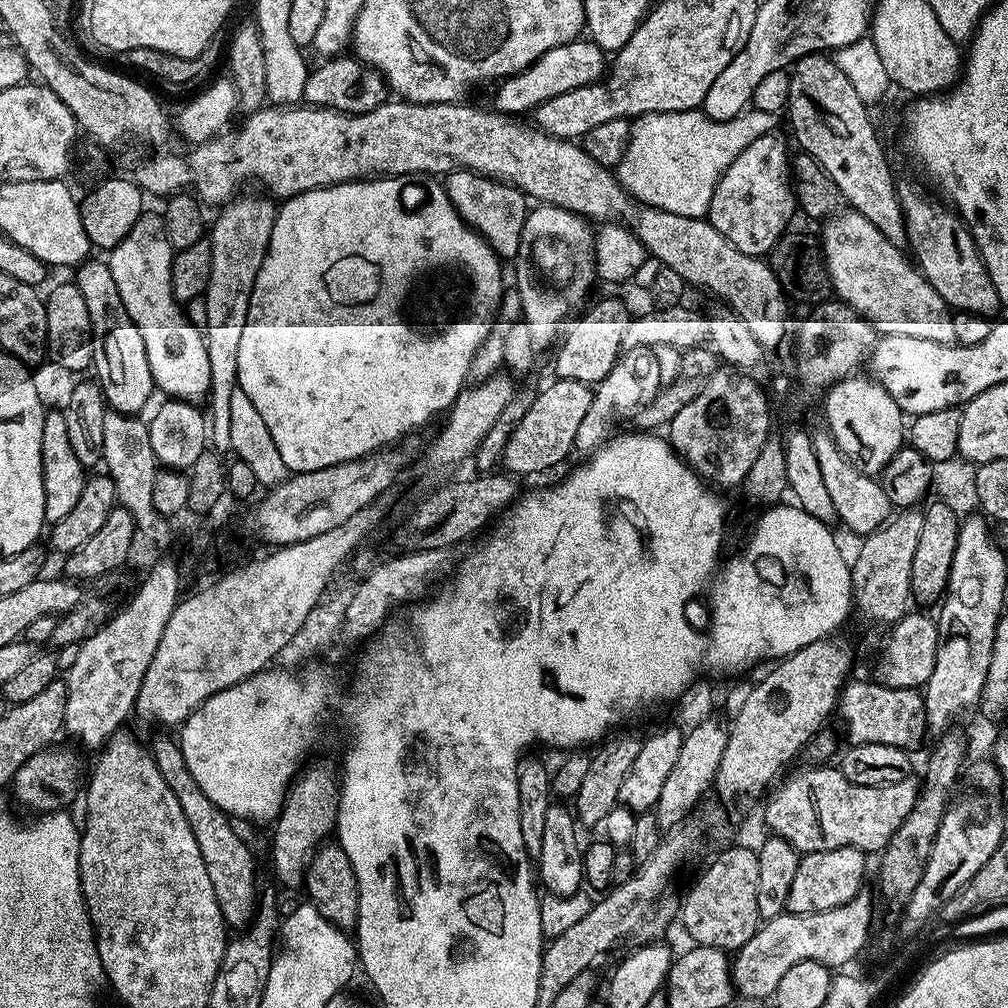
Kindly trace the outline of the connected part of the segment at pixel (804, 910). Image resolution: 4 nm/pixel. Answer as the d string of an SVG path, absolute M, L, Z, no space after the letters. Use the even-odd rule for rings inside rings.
M842 846L838 850L822 850L821 852L805 852L800 857L798 874L794 874L794 882L790 886L787 911L793 912L795 916L802 914L814 914L822 910L834 910L836 906L842 906L850 902L865 887L864 871L867 870L866 853L861 848Z

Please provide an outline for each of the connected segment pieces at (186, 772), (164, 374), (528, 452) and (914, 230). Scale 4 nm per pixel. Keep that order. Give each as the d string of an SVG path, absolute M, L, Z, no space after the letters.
M168 736L158 737L150 744L150 751L162 778L166 778L166 786L174 790L178 806L182 806L182 814L186 814L186 822L190 826L190 834L194 834L194 842L198 842L198 850L202 850L202 862L206 862L206 874L210 874L210 886L214 886L214 898L218 898L225 925L232 927L233 924L236 930L251 925L258 907L256 860L235 828L233 817L206 798L194 774L190 774L190 766L186 766L186 758L182 758L180 745L173 737L172 740Z
M141 215L124 240L113 246L106 256L110 274L114 274L114 286L122 298L126 314L138 326L142 334L142 346L146 346L146 362L150 362L153 385L172 398L176 392L176 376L210 376L210 360L207 357L205 333L196 329L184 317L185 310L172 292L172 261L174 249L168 240L163 215Z
M556 378L553 381L549 388L544 388L537 394L532 409L517 419L510 434L510 442L506 442L502 464L517 477L528 476L531 472L544 472L547 468L562 463L576 448L578 426L582 426L582 418L590 408L594 397L593 389L573 380Z
M901 187L898 195L908 227L908 244L916 255L914 260L919 272L934 286L948 307L983 318L992 318L996 311L1001 311L1000 295L968 225L951 211L932 208L931 202L912 188Z

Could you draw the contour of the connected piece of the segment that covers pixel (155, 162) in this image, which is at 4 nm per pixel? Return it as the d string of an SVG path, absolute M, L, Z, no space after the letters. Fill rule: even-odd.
M396 98L362 114L311 106L265 106L257 112L247 113L243 119L240 128L225 130L213 140L195 145L189 156L183 156L180 152L150 153L145 160L137 162L136 169L130 173L131 179L145 193L153 192L162 198L187 189L187 184L193 184L196 187L195 195L208 205L226 203L247 180L257 180L274 195L287 198L297 196L300 192L309 192L312 188L330 188L334 184L347 184L365 178L447 174L465 168L467 172L477 172L491 180L513 184L533 201L548 206L572 206L577 200L584 204L585 213L596 211L608 216L604 218L616 218L630 205L624 189L611 175L608 177L604 173L607 171L601 165L589 158L577 141L559 140L557 136L541 132L531 123L519 124L516 121L519 119L511 115L495 110L483 112L480 108L471 108L468 102L409 104L406 100Z

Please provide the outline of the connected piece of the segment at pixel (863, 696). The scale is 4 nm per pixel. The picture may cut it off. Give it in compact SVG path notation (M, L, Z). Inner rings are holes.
M872 678L849 679L840 692L839 714L849 745L877 744L913 750L929 735L924 698L915 688L891 688Z

